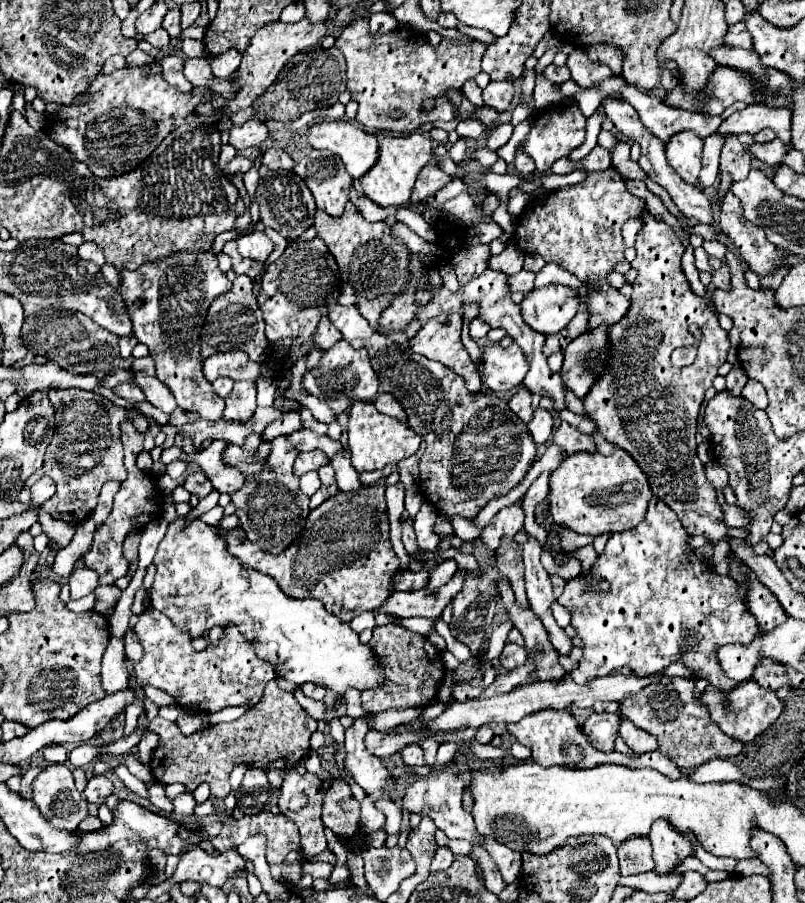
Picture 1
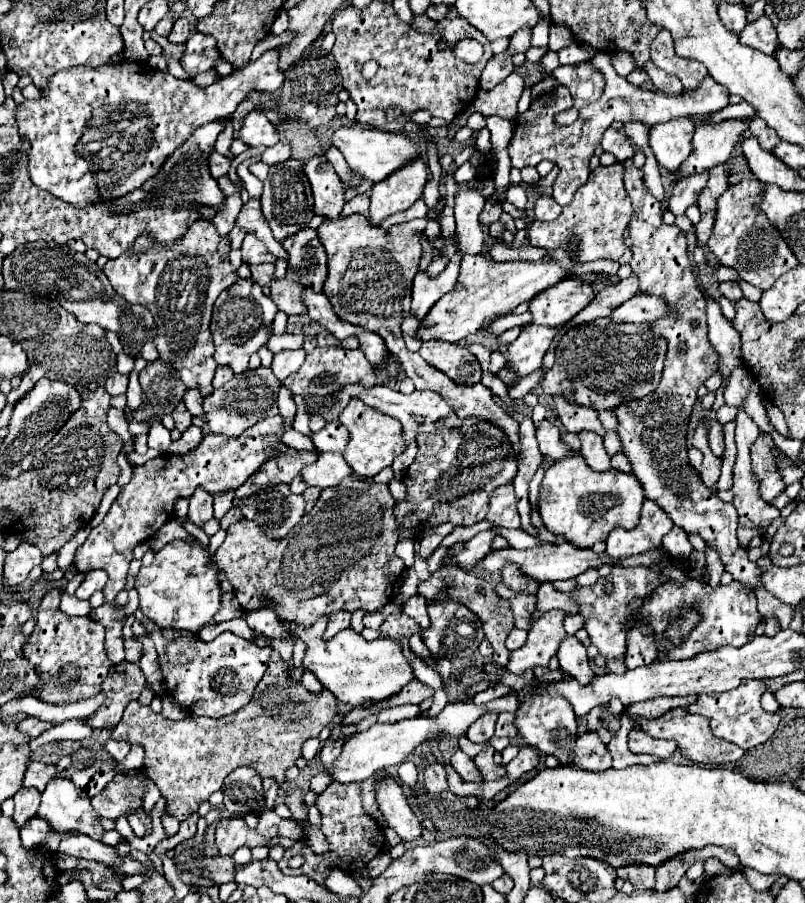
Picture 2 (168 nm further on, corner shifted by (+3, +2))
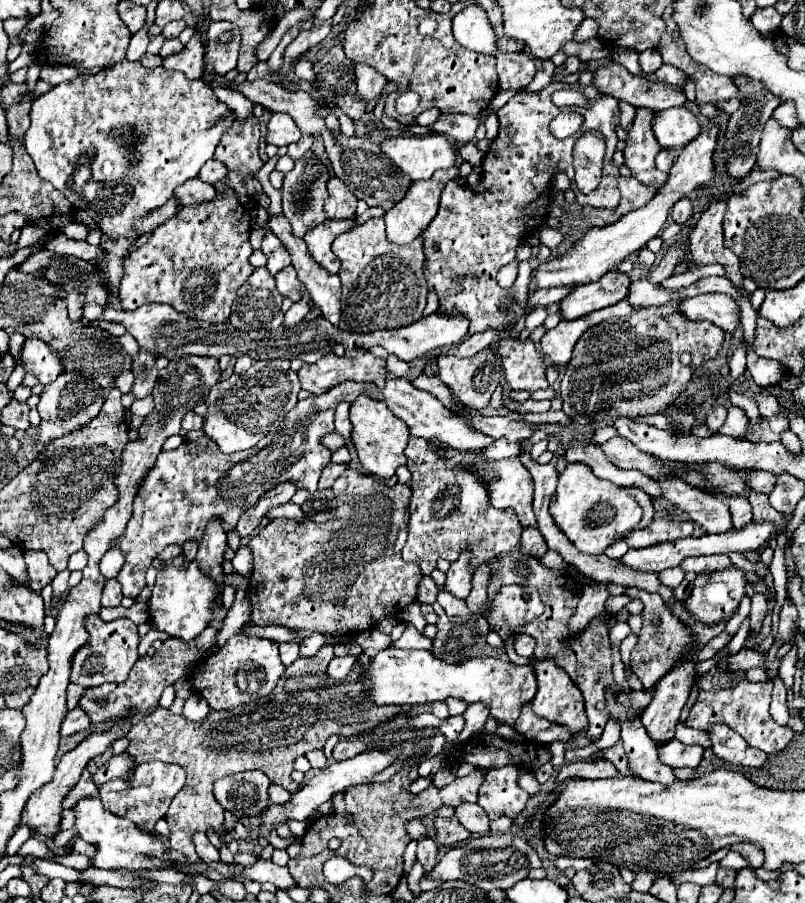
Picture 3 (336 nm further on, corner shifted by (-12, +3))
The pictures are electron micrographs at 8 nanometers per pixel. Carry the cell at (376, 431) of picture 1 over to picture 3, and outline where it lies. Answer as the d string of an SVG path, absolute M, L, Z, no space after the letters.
M361 395L359 399L355 399L351 403L351 413L349 419L353 423L353 431L351 431L351 441L355 445L359 463L365 471L369 471L375 477L381 479L389 479L395 475L395 469L399 465L405 465L405 445L409 441L409 427L405 425L405 421L401 421L399 417L395 417L389 407L383 401L375 401L369 399L367 395Z

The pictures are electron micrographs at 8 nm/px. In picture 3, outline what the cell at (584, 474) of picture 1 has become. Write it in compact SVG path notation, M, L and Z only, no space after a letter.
M569 463L559 475L557 491L551 497L551 517L565 537L583 553L599 555L611 543L625 539L635 529L645 529L653 519L653 501L643 489L619 487L599 479L583 463Z

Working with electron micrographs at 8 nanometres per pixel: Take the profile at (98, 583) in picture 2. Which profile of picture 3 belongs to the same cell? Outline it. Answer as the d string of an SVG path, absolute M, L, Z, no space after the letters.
M107 579L105 589L103 589L103 597L101 597L101 605L103 607L117 607L121 605L123 593L121 593L121 585L117 579Z

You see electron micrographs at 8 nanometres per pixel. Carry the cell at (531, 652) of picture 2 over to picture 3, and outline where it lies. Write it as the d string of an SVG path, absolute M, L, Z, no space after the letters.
M595 583L595 585L585 585L583 597L575 609L575 615L569 619L569 629L571 633L579 633L589 625L589 621L595 615L601 615L605 611L605 601L609 599L607 591L609 583Z

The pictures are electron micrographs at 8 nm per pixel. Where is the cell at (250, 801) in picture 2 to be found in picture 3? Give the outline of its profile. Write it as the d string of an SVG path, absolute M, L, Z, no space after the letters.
M245 771L215 781L213 793L221 807L237 819L255 817L269 805L269 783L261 771Z

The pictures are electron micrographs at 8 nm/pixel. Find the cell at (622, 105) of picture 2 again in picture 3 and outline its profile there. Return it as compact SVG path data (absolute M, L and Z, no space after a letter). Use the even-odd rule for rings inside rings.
M553 83L553 85L547 85L543 91L535 93L535 95L525 95L525 93L519 93L514 95L506 105L504 105L499 111L497 111L497 119L499 119L499 135L493 139L483 163L485 163L485 169L483 169L483 177L477 185L459 185L457 181L449 181L443 189L443 195L441 195L441 205L439 205L439 213L437 217L431 221L429 229L423 233L423 249L425 249L425 281L427 281L427 287L429 291L435 291L437 299L439 299L439 311L441 313L463 313L463 317L467 317L471 321L471 329L469 329L469 335L475 335L483 329L499 329L503 331L503 325L509 321L509 329L505 333L509 333L513 329L513 325L527 315L527 309L523 307L523 303L527 303L527 297L529 297L529 287L533 283L533 267L529 265L529 261L521 261L519 263L519 275L517 275L517 281L511 289L501 289L497 285L497 271L511 263L517 255L517 247L529 237L533 235L541 225L543 225L543 219L547 217L547 209L549 209L549 201L551 201L551 195L547 195L547 191L551 189L551 179L557 171L563 171L567 173L567 177L573 181L573 145L575 141L585 133L585 131L597 130L601 131L606 142L605 157L602 169L601 177L601 191L591 191L589 195L581 193L577 189L575 183L571 183L571 189L575 191L577 195L577 203L579 205L589 205L589 207L595 207L595 209L615 209L621 201L621 195L619 195L619 189L617 189L617 177L619 177L619 167L613 165L613 153L615 153L615 143L617 143L617 135L615 135L615 127L619 125L619 107L617 107L617 99L613 99L611 95L603 95L599 93L593 85L579 85L579 83L573 83L573 85L567 85L567 83ZM557 89L577 89L581 93L585 93L591 101L591 109L583 109L583 107L555 107L553 101L551 101L551 95L557 91ZM563 111L575 111L579 115L583 115L583 127L559 141L551 135L549 131L549 123L553 121L553 117L557 117L559 113ZM503 297L515 297L515 319L509 317L507 313L501 313L499 309L499 303Z

